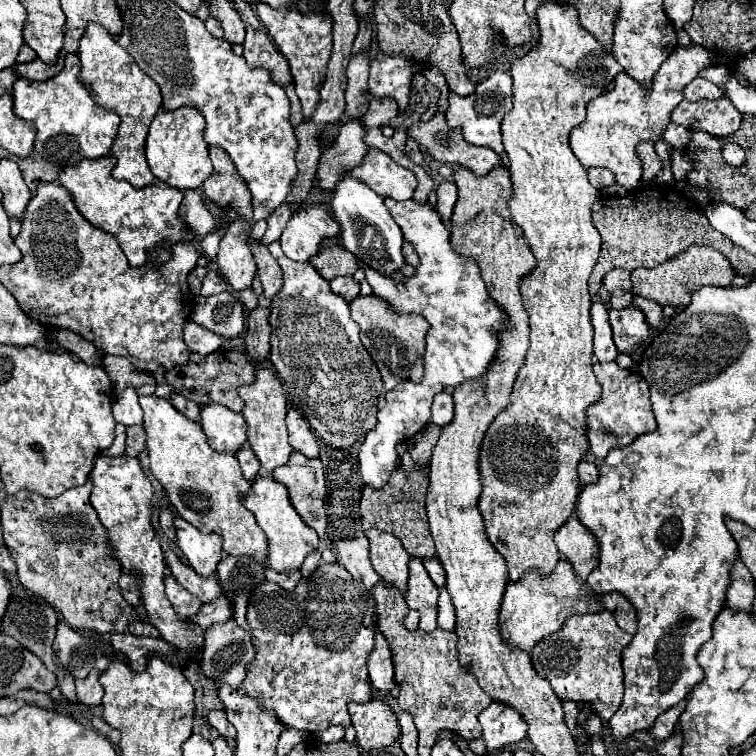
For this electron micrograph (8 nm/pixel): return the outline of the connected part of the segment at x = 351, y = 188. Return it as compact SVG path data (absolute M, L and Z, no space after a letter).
M345 176L335 186L335 198L331 202L331 208L337 222L341 224L341 244L349 252L353 252L357 260L363 260L367 266L385 276L397 274L407 264L403 256L401 228L395 224L393 216L385 208L383 196L373 192L367 184L361 184L359 180Z

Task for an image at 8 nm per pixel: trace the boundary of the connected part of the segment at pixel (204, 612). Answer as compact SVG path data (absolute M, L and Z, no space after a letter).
M221 596L221 598L217 598L211 604L203 604L201 610L199 610L199 614L193 616L193 618L189 618L189 620L195 626L199 626L201 630L207 630L213 624L219 624L219 622L229 620L229 618L231 618L231 604L229 604L229 600L225 596Z

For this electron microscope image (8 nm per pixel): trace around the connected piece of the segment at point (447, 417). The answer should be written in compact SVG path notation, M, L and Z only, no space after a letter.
M439 392L433 398L431 406L431 422L437 426L445 426L453 420L453 396L447 392Z

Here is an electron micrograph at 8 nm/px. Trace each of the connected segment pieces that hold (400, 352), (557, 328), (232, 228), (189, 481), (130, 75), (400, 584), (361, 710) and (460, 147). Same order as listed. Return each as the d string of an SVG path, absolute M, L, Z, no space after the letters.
M357 296L351 304L351 318L361 328L361 342L367 348L369 356L377 364L381 378L385 382L385 390L391 390L397 386L397 382L409 378L409 368L415 360L419 360L425 352L425 336L429 332L429 322L423 316L409 314L409 316L397 316L391 312L385 304L385 300L377 296Z
M543 4L537 10L537 24L541 30L539 44L511 66L513 110L501 122L503 146L513 182L513 194L507 204L513 222L525 232L529 248L537 260L535 270L521 280L523 306L529 314L531 328L529 350L525 364L517 374L511 404L489 426L479 454L483 484L479 510L485 520L487 538L507 560L511 582L519 580L531 568L537 568L543 574L553 572L559 562L553 534L569 516L573 516L577 496L583 488L577 466L589 452L585 410L601 398L601 386L591 370L593 326L589 312L591 294L587 290L587 280L597 264L601 238L591 222L591 204L599 198L599 190L589 184L587 170L573 156L573 150L569 148L569 132L585 120L587 102L601 96L615 76L623 72L621 64L613 56L607 56L599 42L579 26L573 6Z
M231 220L217 252L217 266L223 278L233 286L233 290L243 290L251 286L257 264L253 252L249 252L249 240L261 240L267 230L267 222L249 224L247 220Z
M139 396L139 404L145 412L143 416L143 428L147 434L145 446L149 452L149 460L151 460L151 474L161 482L161 486L167 492L169 502L175 506L175 510L179 512L179 516L183 520L187 520L189 524L197 526L197 528L205 528L207 532L217 532L223 536L223 550L231 556L253 556L257 562L265 562L265 554L267 554L267 538L263 534L263 530L257 526L257 520L253 516L253 512L249 512L243 506L245 494L249 492L249 482L243 478L241 466L237 464L237 458L233 454L227 452L215 452L209 448L207 440L205 440L205 432L201 432L201 426L195 424L193 420L189 420L187 416L181 416L181 412L177 412L177 408L173 408L173 404L169 400L161 400L159 396Z
M99 24L87 26L79 42L79 60L81 60L79 80L89 90L93 102L105 110L115 112L121 118L119 134L111 146L111 152L117 158L117 166L113 168L111 174L117 180L127 180L133 188L157 184L145 160L145 138L153 116L161 110L159 86L135 64L135 60L125 52L125 48L121 48L115 42L115 38Z
M375 528L367 530L365 536L371 542L371 562L375 572L387 584L393 584L405 592L409 580L409 554L405 552L401 540Z
M381 700L349 704L351 722L357 730L357 744L363 750L383 750L397 742L399 724L395 712Z
M427 66L423 69L422 73L433 85L441 87L441 98L439 98L437 112L433 114L433 118L431 118L431 120L413 120L411 126L407 128L407 136L413 138L413 140L419 144L419 148L423 148L423 152L429 154L435 162L465 166L465 168L469 168L469 170L471 170L473 174L477 174L477 176L483 176L483 174L487 174L491 168L499 166L499 164L501 164L501 156L499 156L499 154L495 154L491 148L481 148L481 146L469 144L469 142L461 136L461 128L455 128L455 130L453 130L453 128L447 126L445 108L449 108L449 90L445 77L439 72L439 69L435 68L435 66Z

